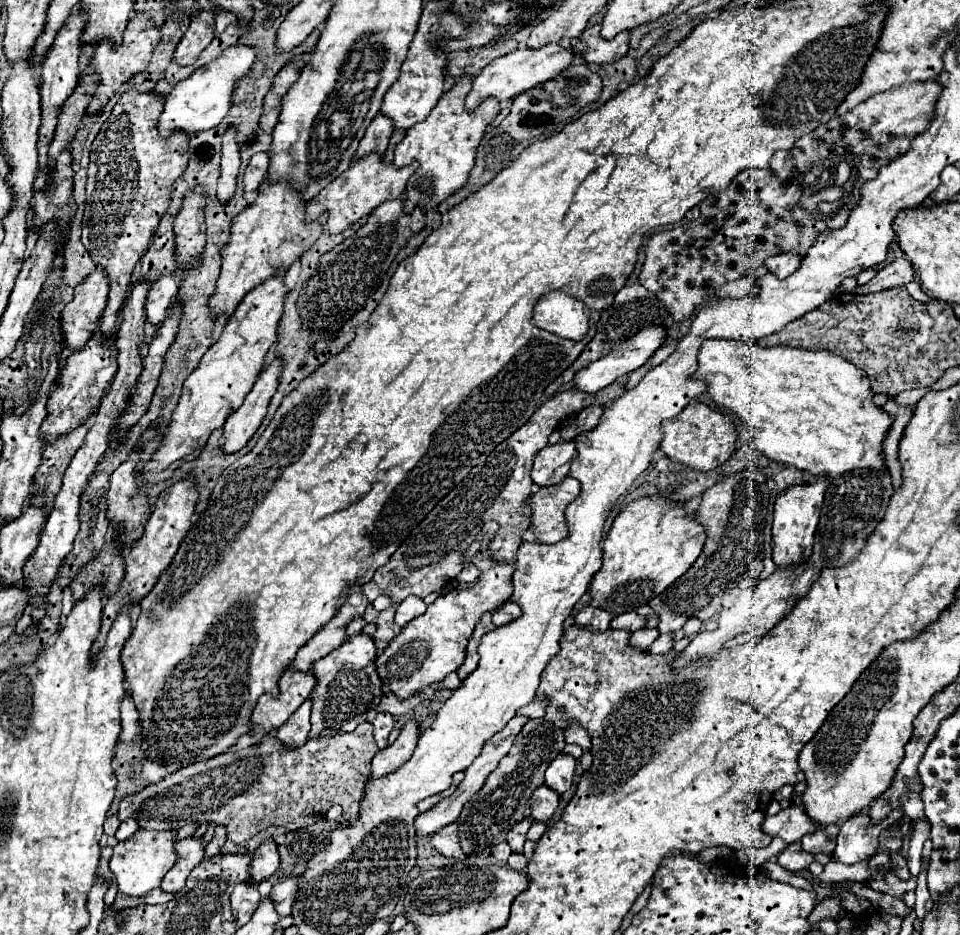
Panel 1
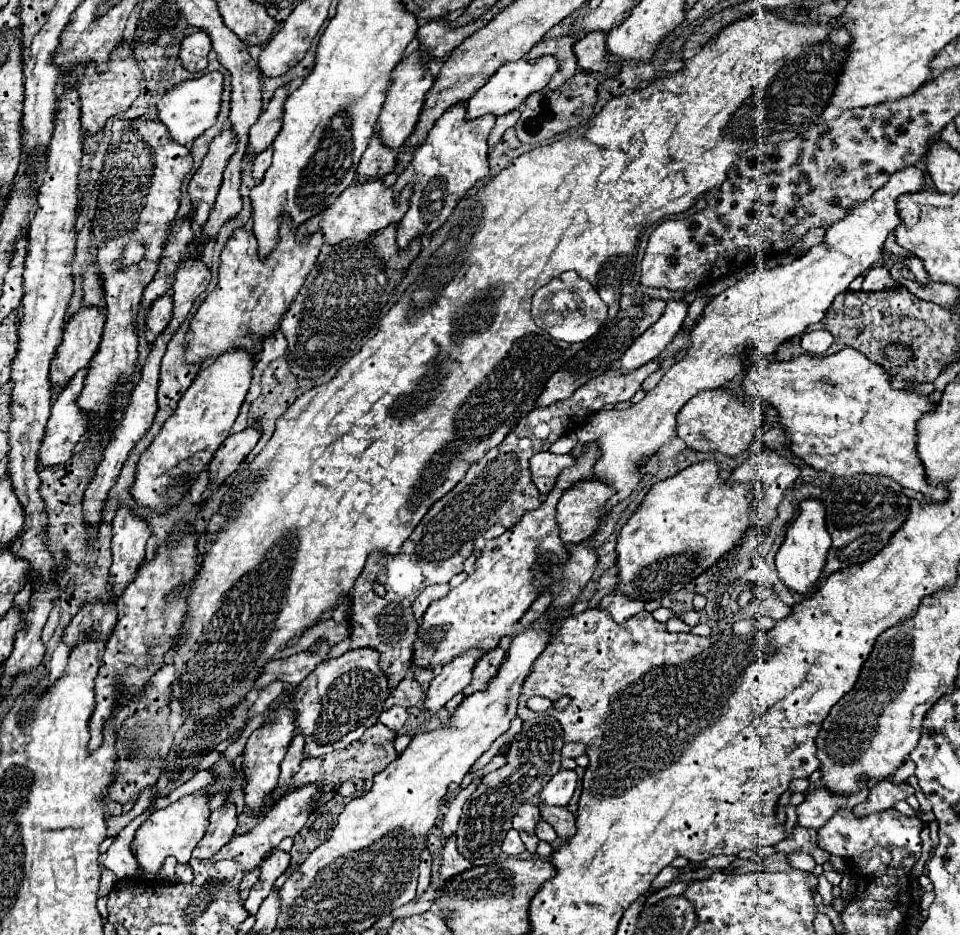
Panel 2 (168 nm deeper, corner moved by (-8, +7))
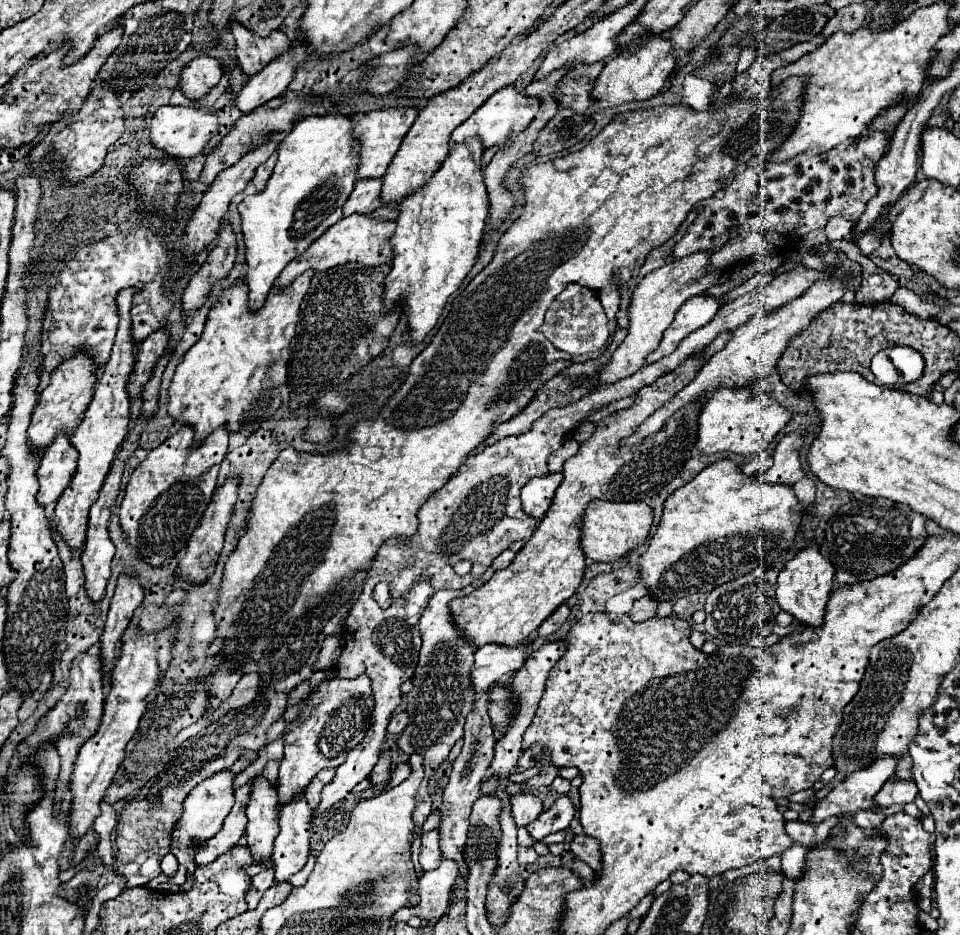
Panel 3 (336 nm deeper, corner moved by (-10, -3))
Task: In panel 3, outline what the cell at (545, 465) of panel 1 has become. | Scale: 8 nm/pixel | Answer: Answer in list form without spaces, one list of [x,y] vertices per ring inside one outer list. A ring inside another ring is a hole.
[[[550,473],[548,477],[532,479],[522,489],[522,509],[526,509],[526,515],[540,521],[546,515],[560,483],[562,483],[562,473]]]

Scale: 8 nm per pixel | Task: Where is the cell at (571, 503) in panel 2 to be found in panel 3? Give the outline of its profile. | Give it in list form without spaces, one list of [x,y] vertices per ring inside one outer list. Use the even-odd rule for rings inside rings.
[[[592,501],[582,517],[582,549],[588,559],[598,563],[612,563],[628,555],[636,547],[644,545],[652,527],[652,507],[634,503],[612,503],[612,501]]]

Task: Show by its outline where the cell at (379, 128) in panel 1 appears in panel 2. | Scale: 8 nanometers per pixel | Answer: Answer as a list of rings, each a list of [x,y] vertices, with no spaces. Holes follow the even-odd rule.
[[[374,131],[372,141],[370,141],[370,145],[368,145],[364,157],[360,159],[358,169],[356,169],[356,173],[358,173],[356,181],[366,181],[372,177],[384,177],[386,173],[390,173],[394,169],[396,155],[398,155],[398,149],[386,147],[380,141],[380,131]]]

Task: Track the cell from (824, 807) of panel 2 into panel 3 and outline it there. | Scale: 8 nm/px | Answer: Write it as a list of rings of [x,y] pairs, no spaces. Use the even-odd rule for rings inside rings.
[[[882,757],[882,759],[874,759],[874,763],[870,763],[870,767],[862,767],[862,771],[854,773],[854,775],[848,775],[848,779],[844,779],[842,783],[838,783],[830,793],[828,797],[818,803],[816,811],[814,811],[814,817],[810,823],[820,823],[822,819],[830,817],[830,815],[840,815],[840,813],[854,813],[854,811],[876,811],[876,813],[882,813],[882,815],[894,815],[898,811],[902,811],[901,805],[890,805],[890,807],[874,807],[874,795],[882,789],[882,785],[894,775],[896,771],[896,765],[898,765],[898,759],[890,759],[890,757]]]

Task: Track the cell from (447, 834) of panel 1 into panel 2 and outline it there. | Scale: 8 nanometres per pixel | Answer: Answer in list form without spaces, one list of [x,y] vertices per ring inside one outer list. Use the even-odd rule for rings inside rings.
[[[450,835],[444,849],[442,849],[442,867],[440,867],[442,881],[448,881],[456,873],[462,873],[470,867],[472,867],[472,863],[468,859],[464,859],[456,849],[456,835]]]

